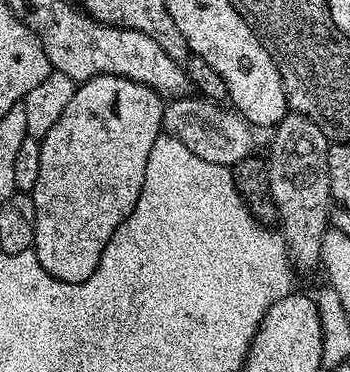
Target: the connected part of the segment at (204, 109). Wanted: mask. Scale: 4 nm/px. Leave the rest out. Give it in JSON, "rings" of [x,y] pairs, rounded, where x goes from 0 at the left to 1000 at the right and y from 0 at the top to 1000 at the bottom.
{"rings":[[[569,258],[486,266],[466,288],[463,347],[480,363],[511,371],[523,392],[580,435],[660,452],[691,425],[720,417],[729,355],[720,336],[703,331],[669,293],[637,288],[617,272]]]}

